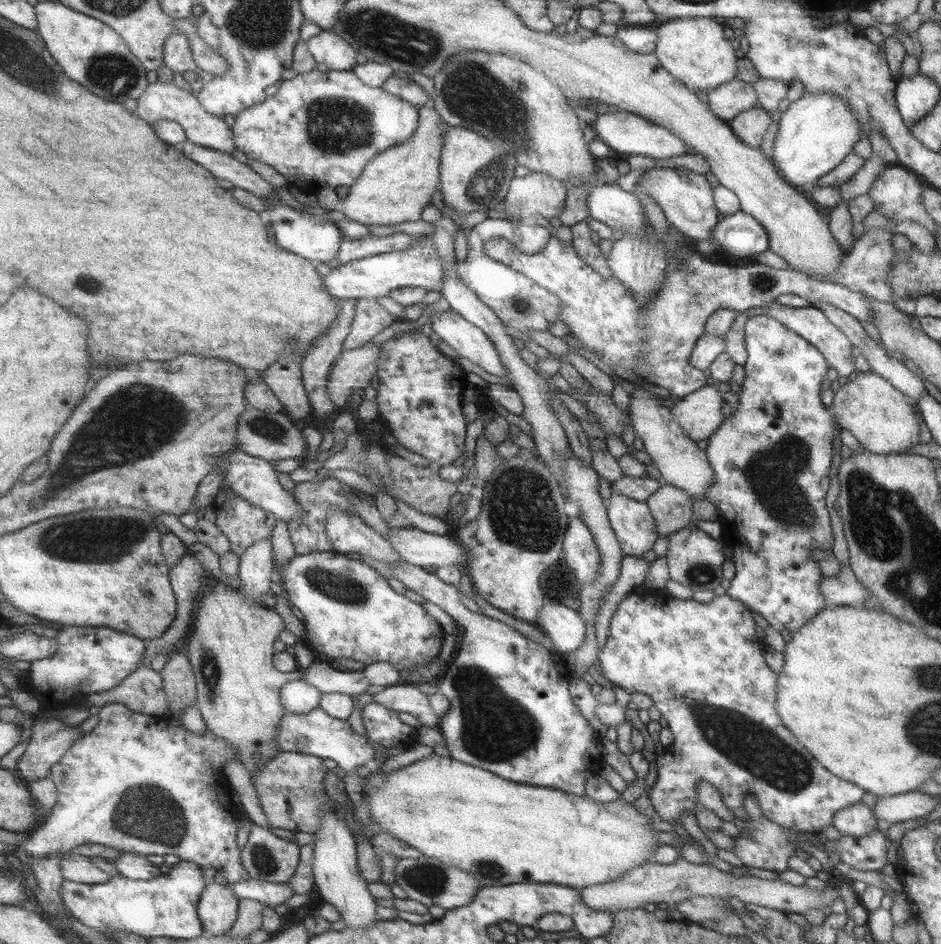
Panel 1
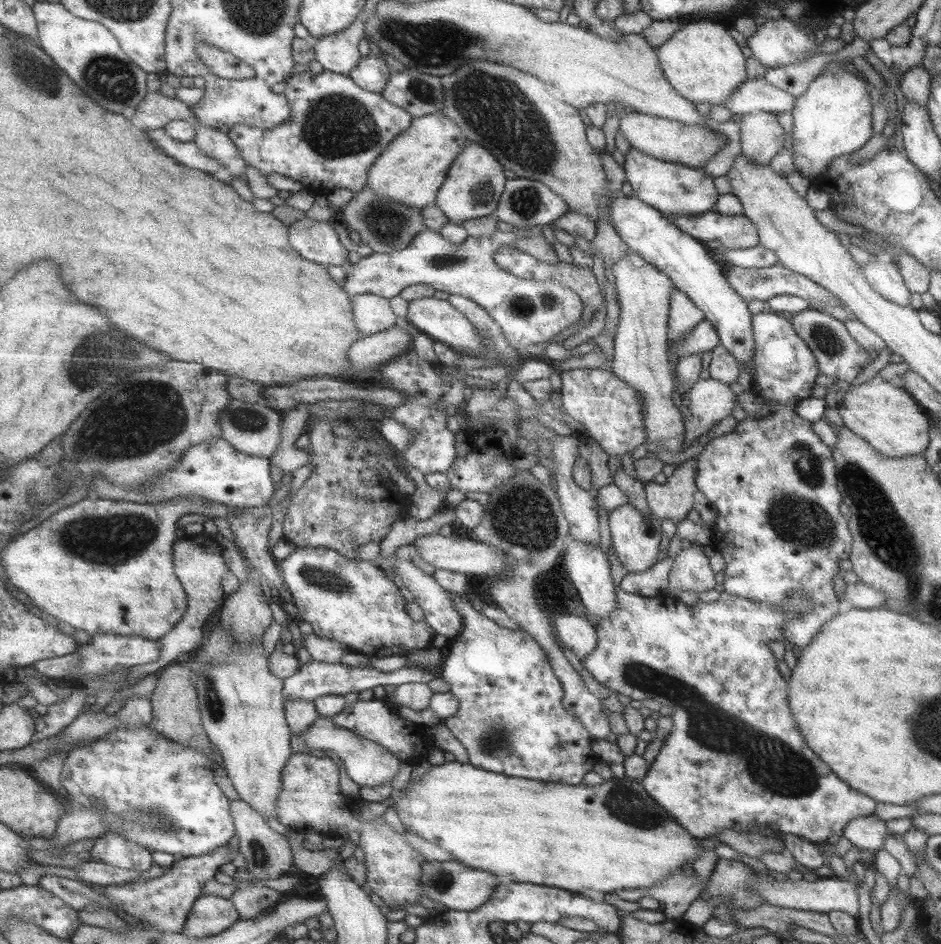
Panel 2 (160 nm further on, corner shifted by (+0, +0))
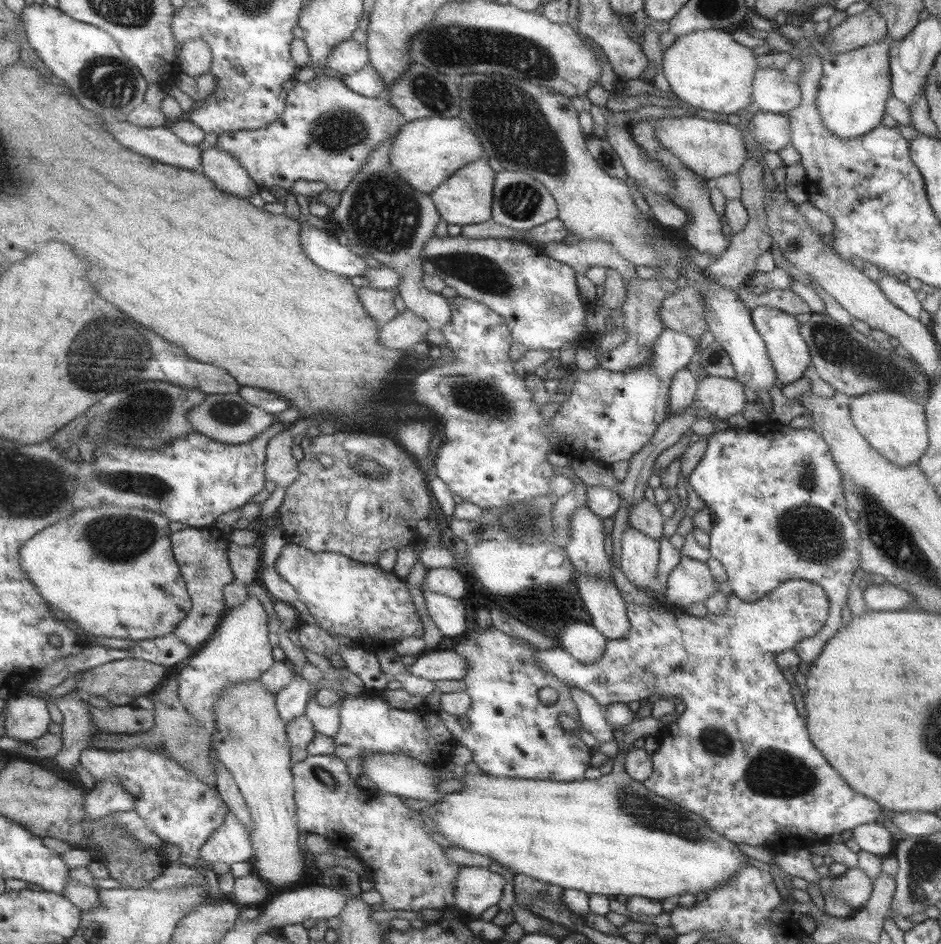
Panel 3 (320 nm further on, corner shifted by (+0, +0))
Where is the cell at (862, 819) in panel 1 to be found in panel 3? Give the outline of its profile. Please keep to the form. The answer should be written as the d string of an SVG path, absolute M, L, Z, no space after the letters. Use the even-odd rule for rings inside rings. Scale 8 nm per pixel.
M867 822L852 829L852 838L865 852L887 857L893 853L896 841L891 838L889 829L881 823Z

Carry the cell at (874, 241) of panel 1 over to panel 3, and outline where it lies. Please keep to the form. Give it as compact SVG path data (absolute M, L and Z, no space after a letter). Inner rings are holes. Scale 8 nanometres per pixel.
M881 274L877 280L877 286L893 306L918 320L919 312L922 310L921 302L917 300L909 285L896 279L894 274Z

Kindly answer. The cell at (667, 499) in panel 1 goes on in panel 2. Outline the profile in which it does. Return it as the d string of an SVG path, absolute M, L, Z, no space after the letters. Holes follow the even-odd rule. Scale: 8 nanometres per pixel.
M691 457L678 464L664 484L646 482L644 491L651 515L660 521L670 520L675 525L687 518L693 506L696 471L696 457Z

